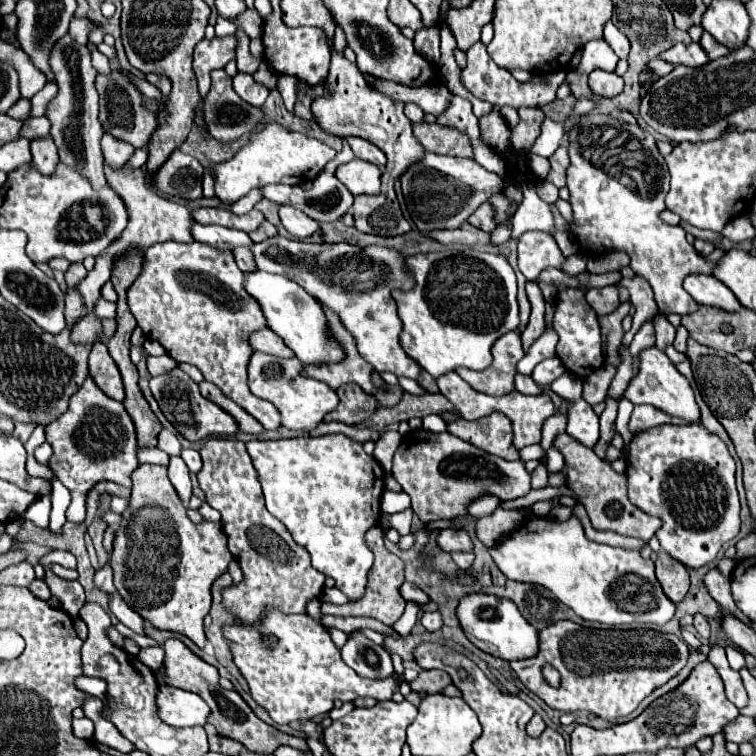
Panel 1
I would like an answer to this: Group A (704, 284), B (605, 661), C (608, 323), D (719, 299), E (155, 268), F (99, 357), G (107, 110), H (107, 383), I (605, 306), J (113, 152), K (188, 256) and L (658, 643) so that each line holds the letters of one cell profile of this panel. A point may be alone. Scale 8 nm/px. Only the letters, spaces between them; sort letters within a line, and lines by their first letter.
A D
B L
C
E K
F H
G
I
J

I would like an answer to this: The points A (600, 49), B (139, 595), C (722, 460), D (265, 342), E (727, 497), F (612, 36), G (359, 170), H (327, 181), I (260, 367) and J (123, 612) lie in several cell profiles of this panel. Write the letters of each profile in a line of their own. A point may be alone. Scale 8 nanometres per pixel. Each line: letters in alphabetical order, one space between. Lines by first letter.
A
B
C E
D
F
G
H
I
J

